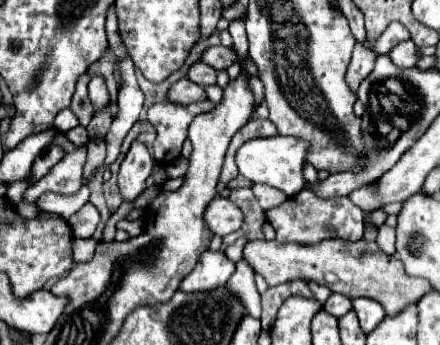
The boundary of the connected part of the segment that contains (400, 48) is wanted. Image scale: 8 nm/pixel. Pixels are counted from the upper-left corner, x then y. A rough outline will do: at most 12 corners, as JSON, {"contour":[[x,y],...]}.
{"contour":[[411,39],[389,51],[399,67],[413,67],[419,61],[419,47]]}

